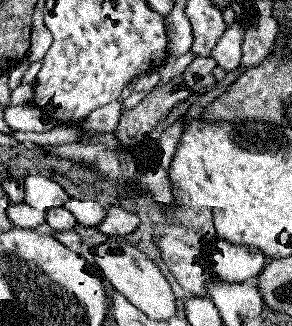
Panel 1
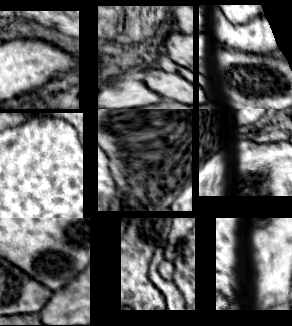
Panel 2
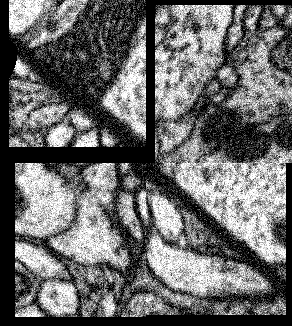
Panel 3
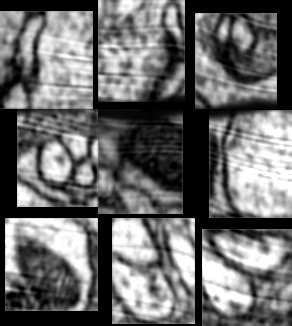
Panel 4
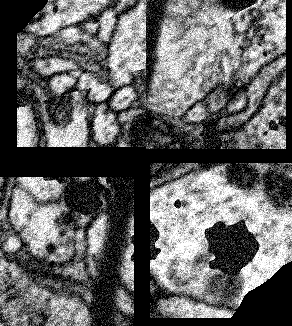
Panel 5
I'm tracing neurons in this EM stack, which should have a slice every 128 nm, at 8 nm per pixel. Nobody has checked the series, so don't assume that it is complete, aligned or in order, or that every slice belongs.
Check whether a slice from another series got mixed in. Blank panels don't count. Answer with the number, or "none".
none

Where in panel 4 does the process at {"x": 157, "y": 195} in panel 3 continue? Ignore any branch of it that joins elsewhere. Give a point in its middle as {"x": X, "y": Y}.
{"x": 229, "y": 294}

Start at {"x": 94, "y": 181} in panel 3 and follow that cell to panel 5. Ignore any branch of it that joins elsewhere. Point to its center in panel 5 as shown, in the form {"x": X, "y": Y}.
{"x": 103, "y": 127}

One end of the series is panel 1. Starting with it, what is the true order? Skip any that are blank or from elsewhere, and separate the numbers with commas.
1, 4, 5, 2, 3

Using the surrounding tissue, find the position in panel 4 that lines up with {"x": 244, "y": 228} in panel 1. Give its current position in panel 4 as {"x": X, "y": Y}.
{"x": 249, "y": 194}

